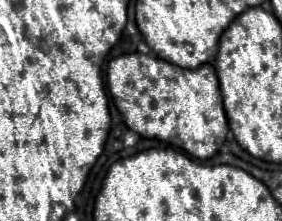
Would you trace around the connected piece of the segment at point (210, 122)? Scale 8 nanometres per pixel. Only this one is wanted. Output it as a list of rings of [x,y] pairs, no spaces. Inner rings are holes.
[[[129,53],[109,61],[107,87],[125,125],[141,137],[171,143],[195,159],[213,157],[225,143],[229,123],[213,65],[181,69],[153,55]]]

